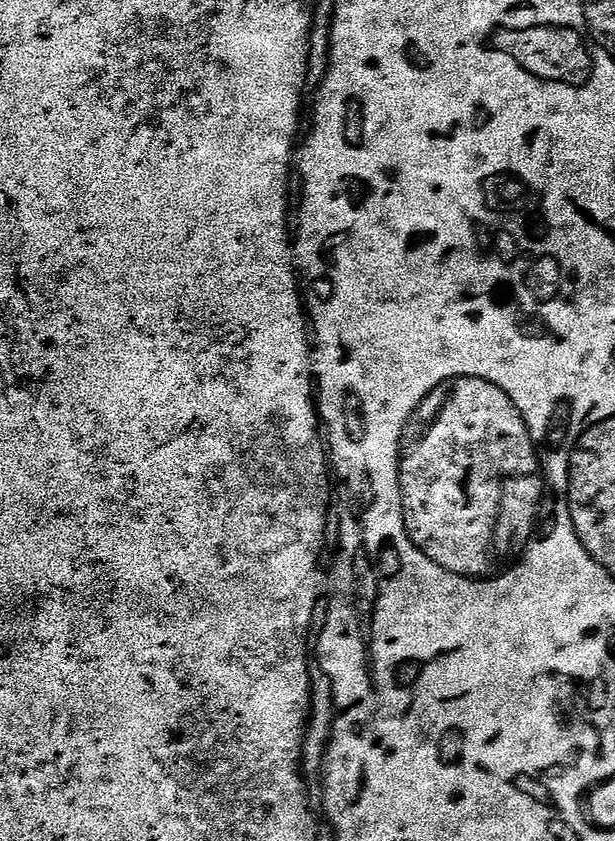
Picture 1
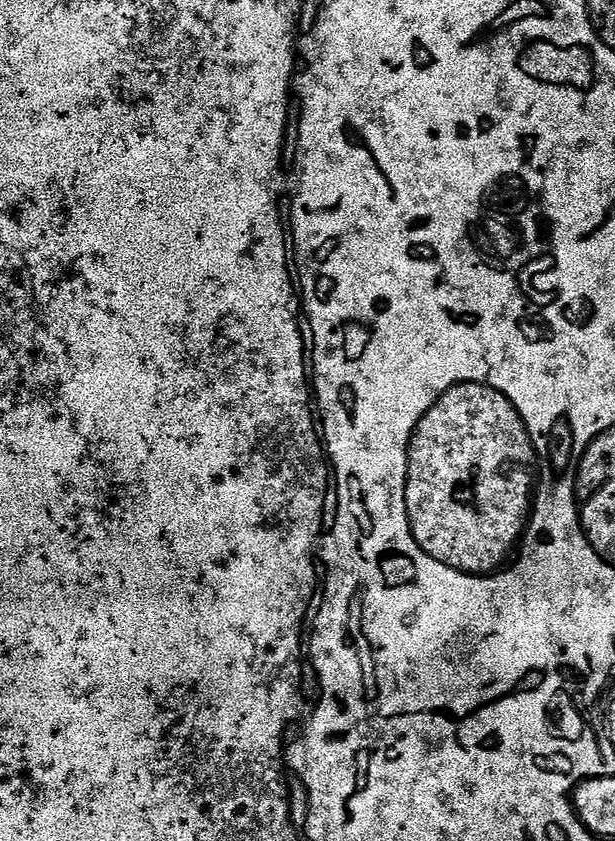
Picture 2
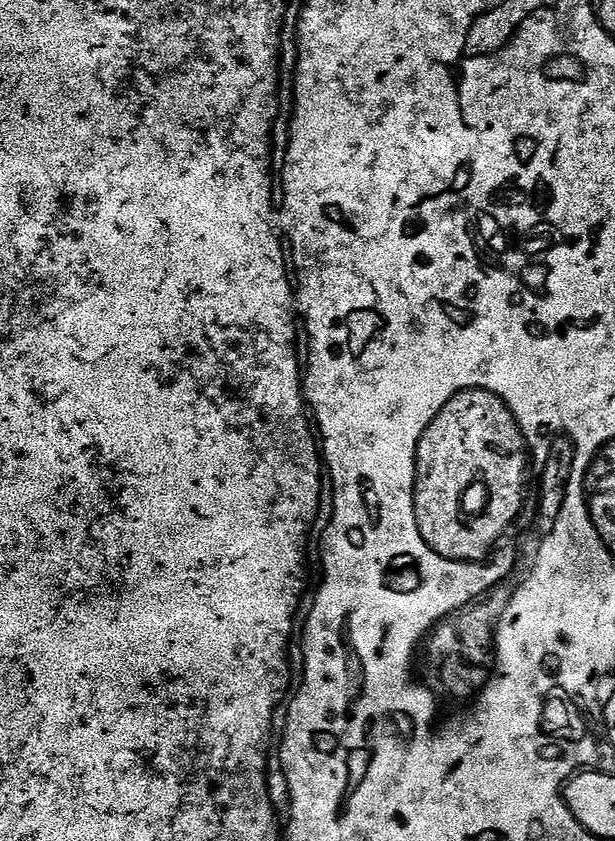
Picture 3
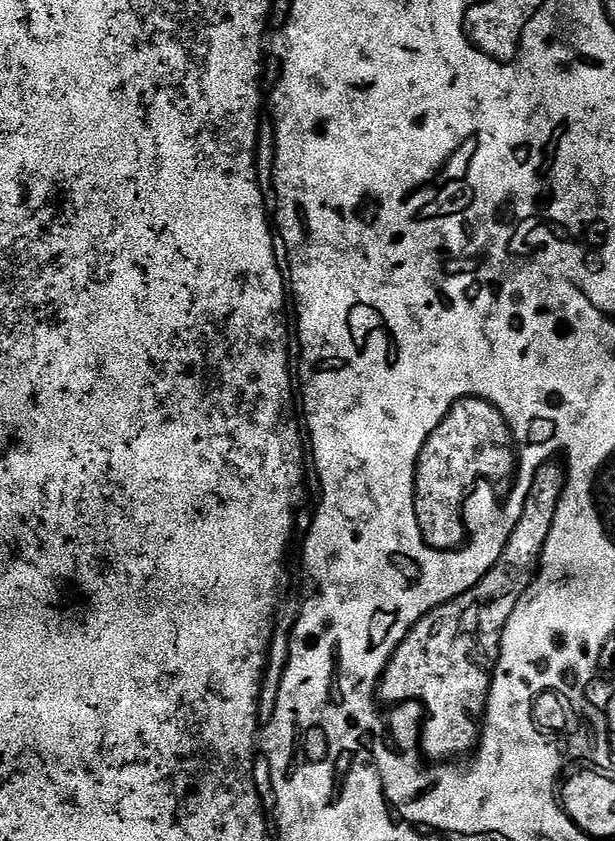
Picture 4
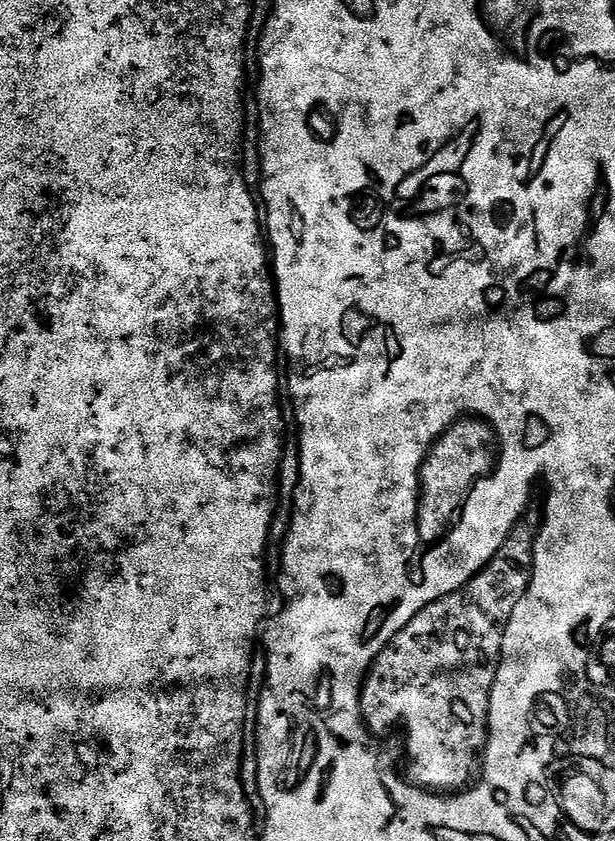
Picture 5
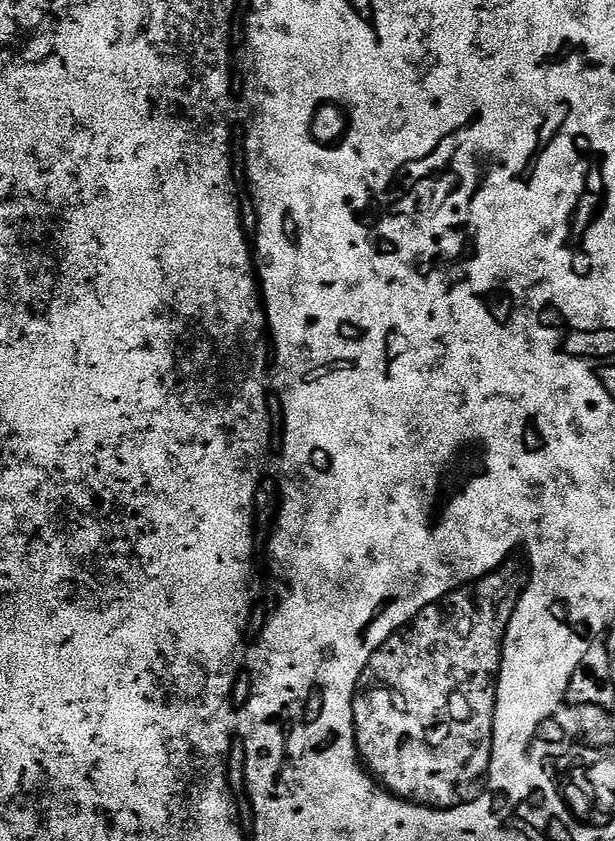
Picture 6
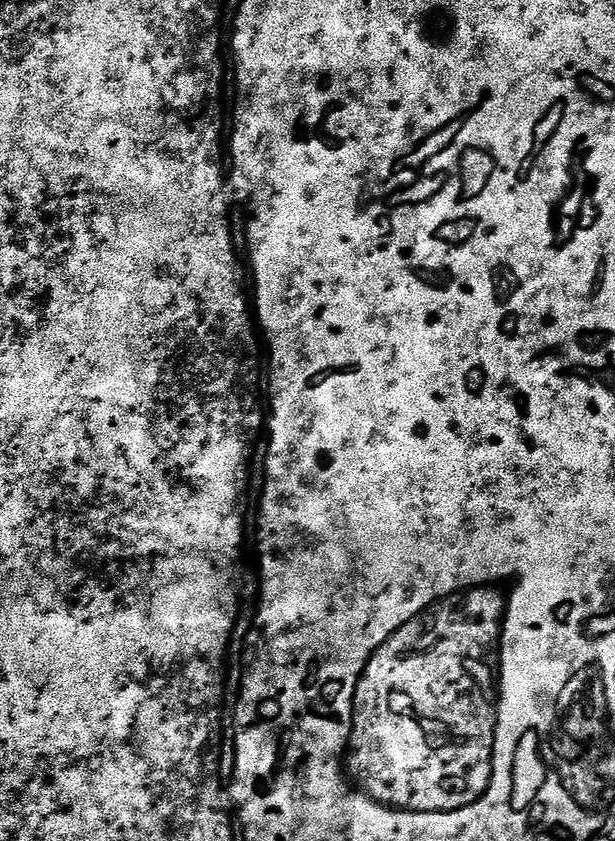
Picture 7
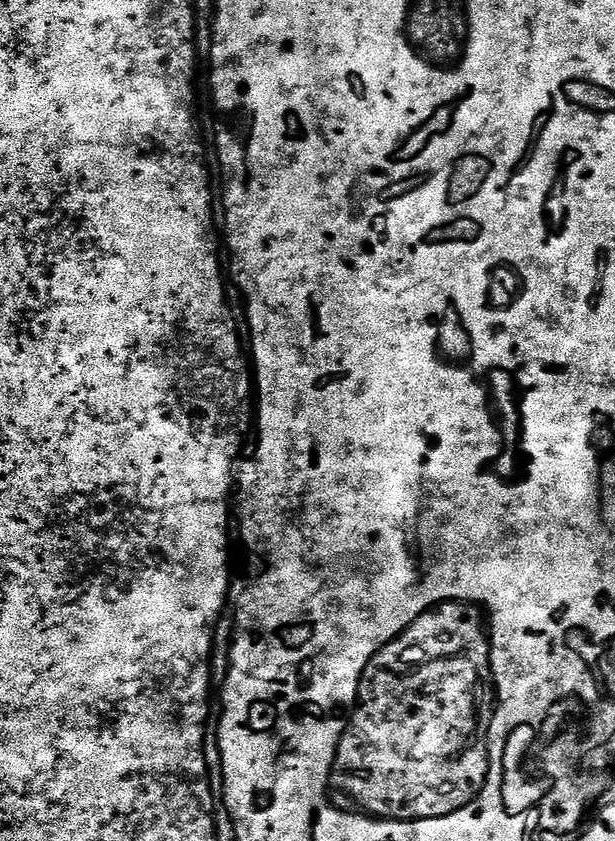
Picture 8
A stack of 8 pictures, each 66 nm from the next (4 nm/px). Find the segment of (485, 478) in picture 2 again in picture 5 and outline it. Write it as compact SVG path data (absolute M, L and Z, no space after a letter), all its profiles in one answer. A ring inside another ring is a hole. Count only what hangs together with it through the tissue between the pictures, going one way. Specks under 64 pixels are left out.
M460 424L460 428L452 428L452 432L444 436L444 444L436 448L436 456L424 460L420 467L420 505L416 515L421 545L438 542L444 524L448 524L448 516L452 516L452 508L460 504L460 496L464 496L464 488L468 488L468 480L472 480L476 472L484 472L488 464L492 464L492 436L488 436L488 428L480 428L480 424Z

